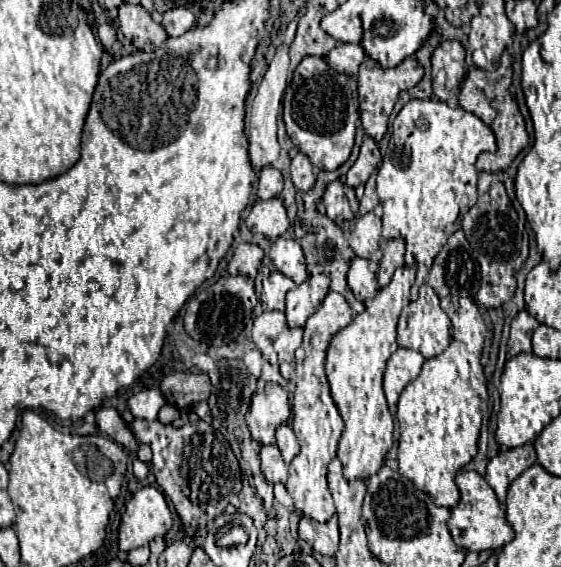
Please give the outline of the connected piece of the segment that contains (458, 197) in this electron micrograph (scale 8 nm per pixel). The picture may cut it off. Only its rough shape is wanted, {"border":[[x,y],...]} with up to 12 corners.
{"border":[[440,100],[392,124],[376,192],[410,300],[476,200],[492,130]]}

